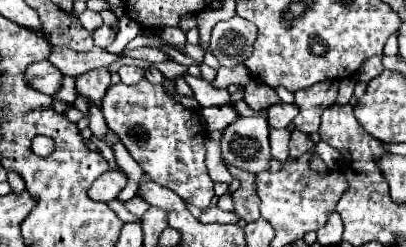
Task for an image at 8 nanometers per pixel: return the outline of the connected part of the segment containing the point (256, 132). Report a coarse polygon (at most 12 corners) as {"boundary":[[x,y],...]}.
{"boundary":[[237,117],[221,139],[227,165],[269,169],[269,123]]}

